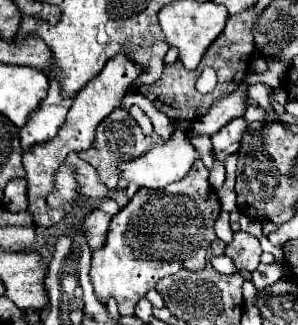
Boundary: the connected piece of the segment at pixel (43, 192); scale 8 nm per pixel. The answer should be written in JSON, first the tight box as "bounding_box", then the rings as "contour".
{"bounding_box":[23,54,143,226],"contour":[[[115,54],[103,66],[101,74],[97,74],[97,78],[93,78],[93,82],[87,82],[87,86],[83,90],[79,90],[79,94],[75,96],[75,102],[69,108],[67,118],[61,124],[57,136],[51,138],[49,142],[35,144],[23,152],[23,168],[27,172],[25,180],[27,180],[27,194],[29,194],[29,212],[35,214],[37,226],[53,226],[53,224],[61,222],[61,210],[53,210],[47,204],[47,196],[53,192],[53,174],[57,174],[57,166],[63,164],[63,160],[67,158],[69,152],[89,150],[89,146],[93,144],[95,128],[99,126],[99,122],[121,104],[119,100],[127,94],[129,86],[141,74],[143,74],[143,68],[137,66],[127,54]]]}

